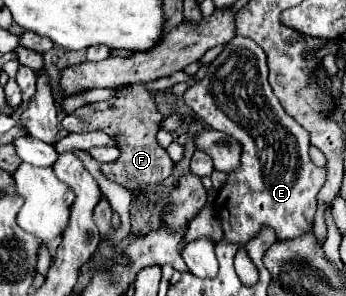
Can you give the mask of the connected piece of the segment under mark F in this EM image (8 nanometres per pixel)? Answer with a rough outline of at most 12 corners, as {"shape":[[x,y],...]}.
{"shape":[[143,84],[77,108],[67,132],[101,130],[121,156],[101,170],[159,186],[173,160],[155,138],[161,114]]}

